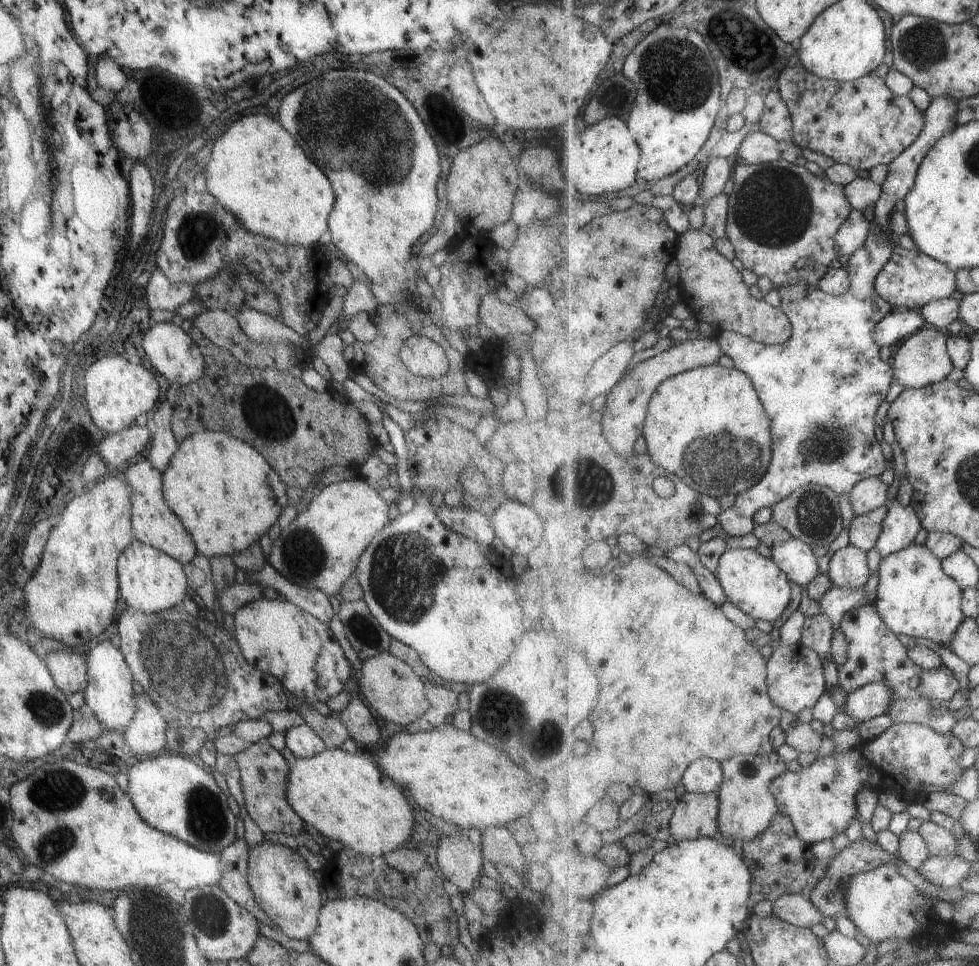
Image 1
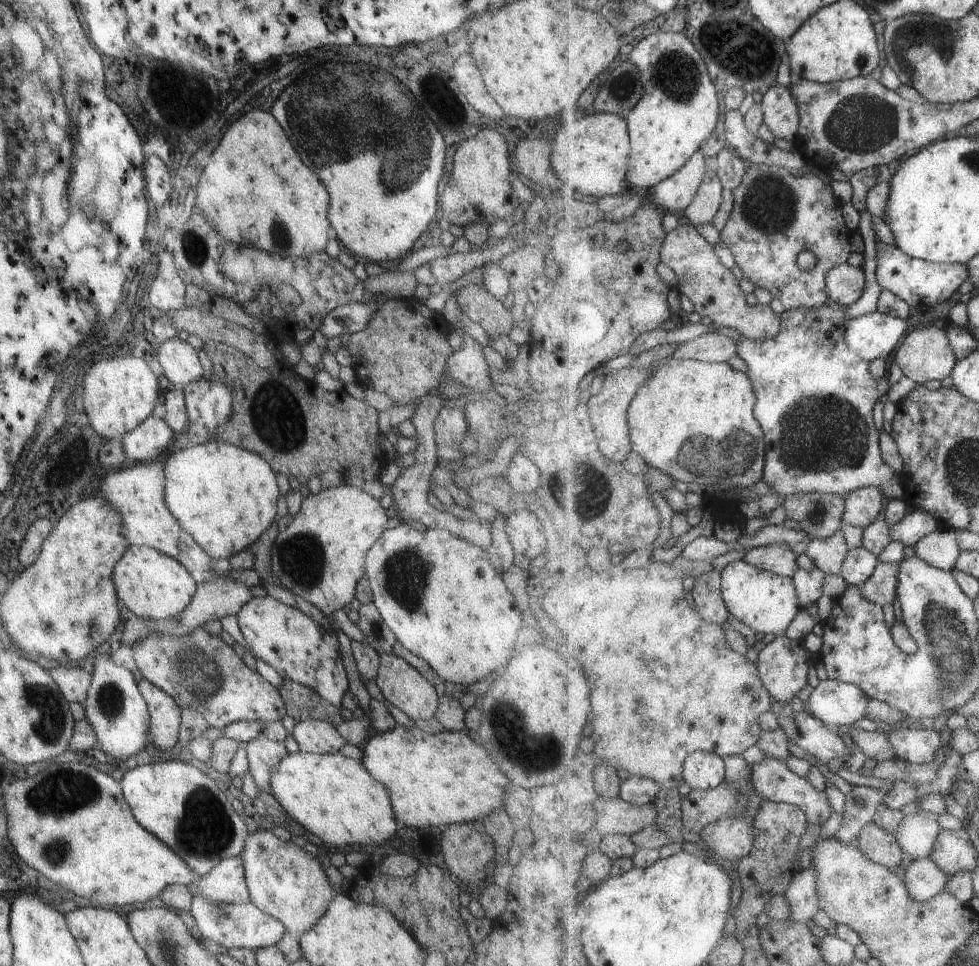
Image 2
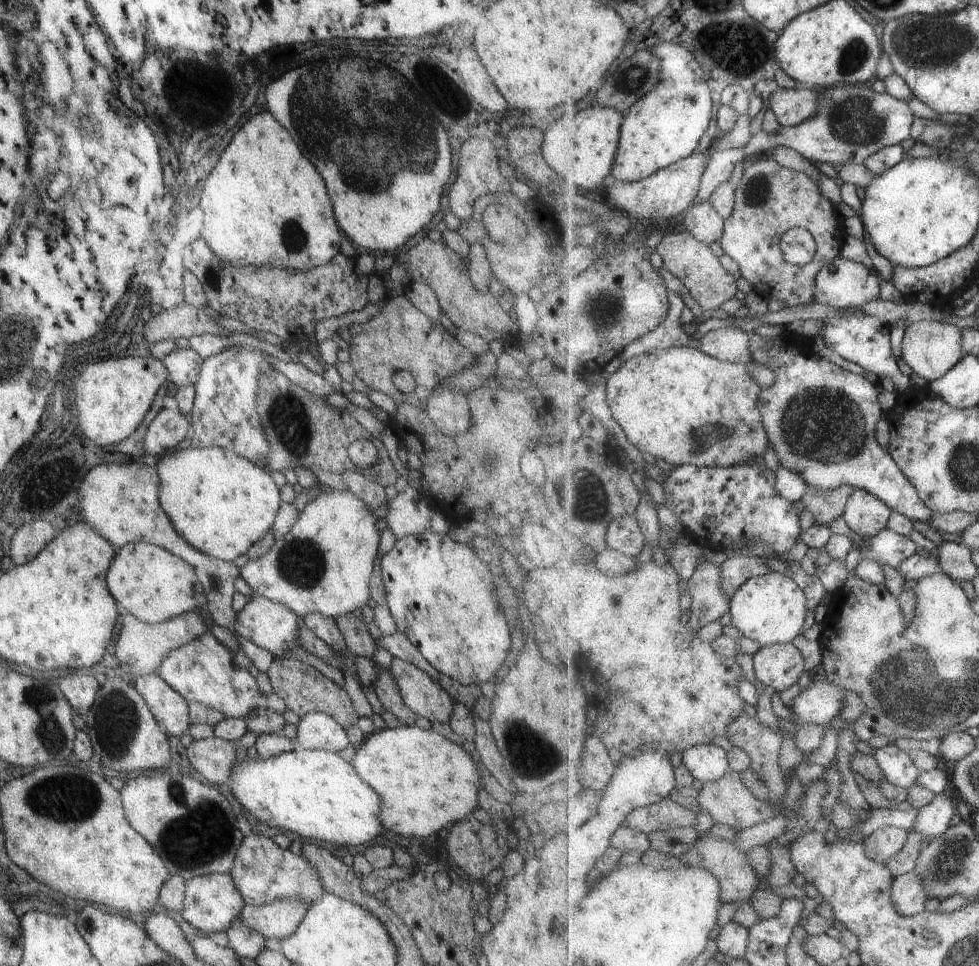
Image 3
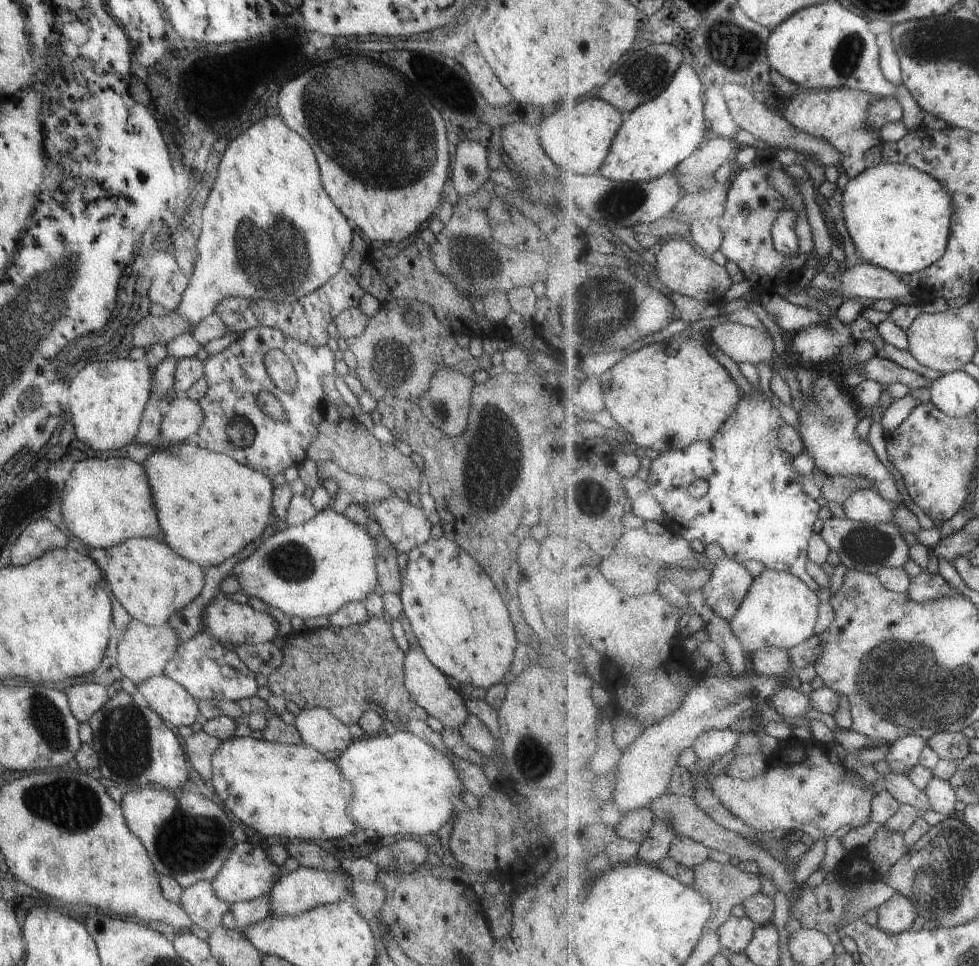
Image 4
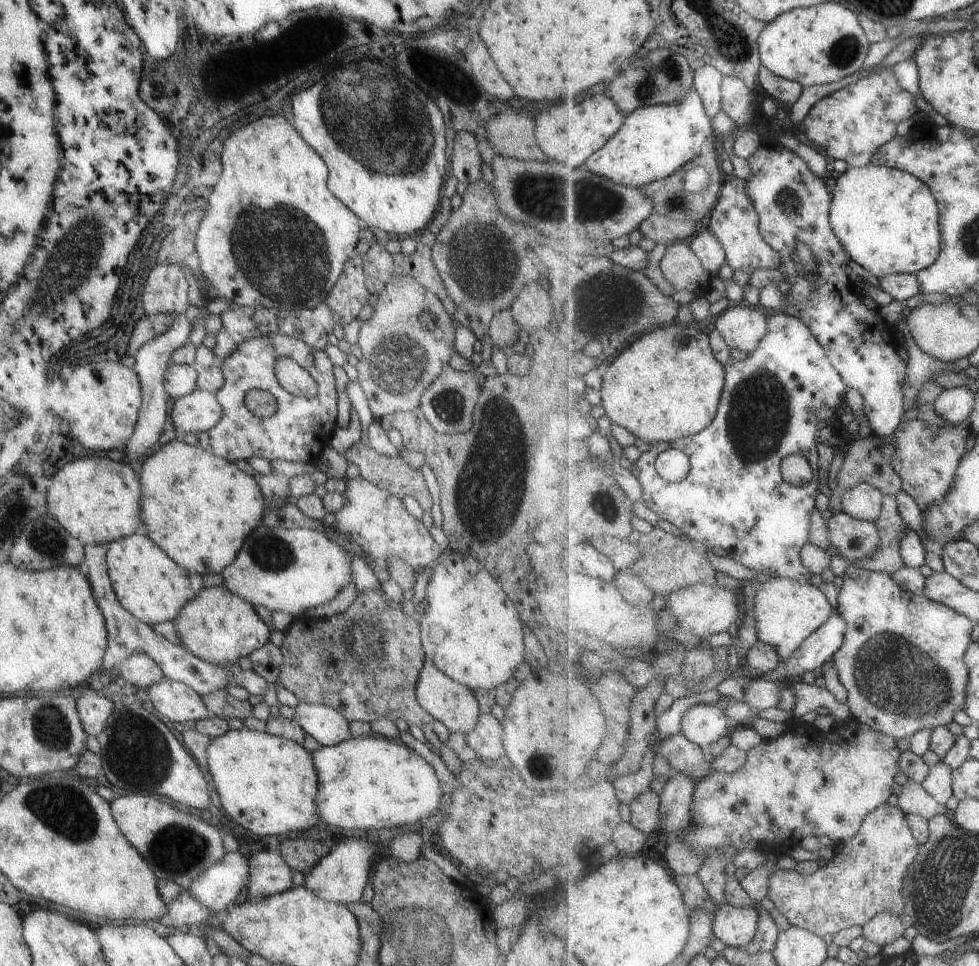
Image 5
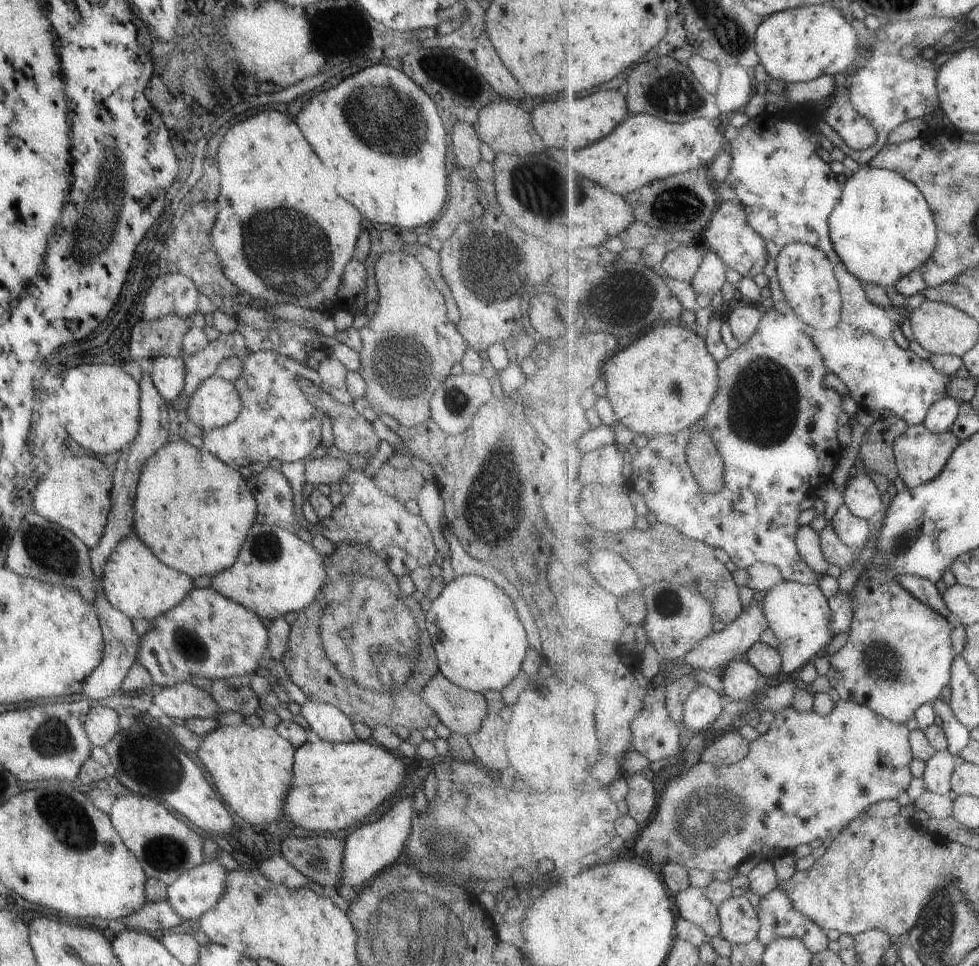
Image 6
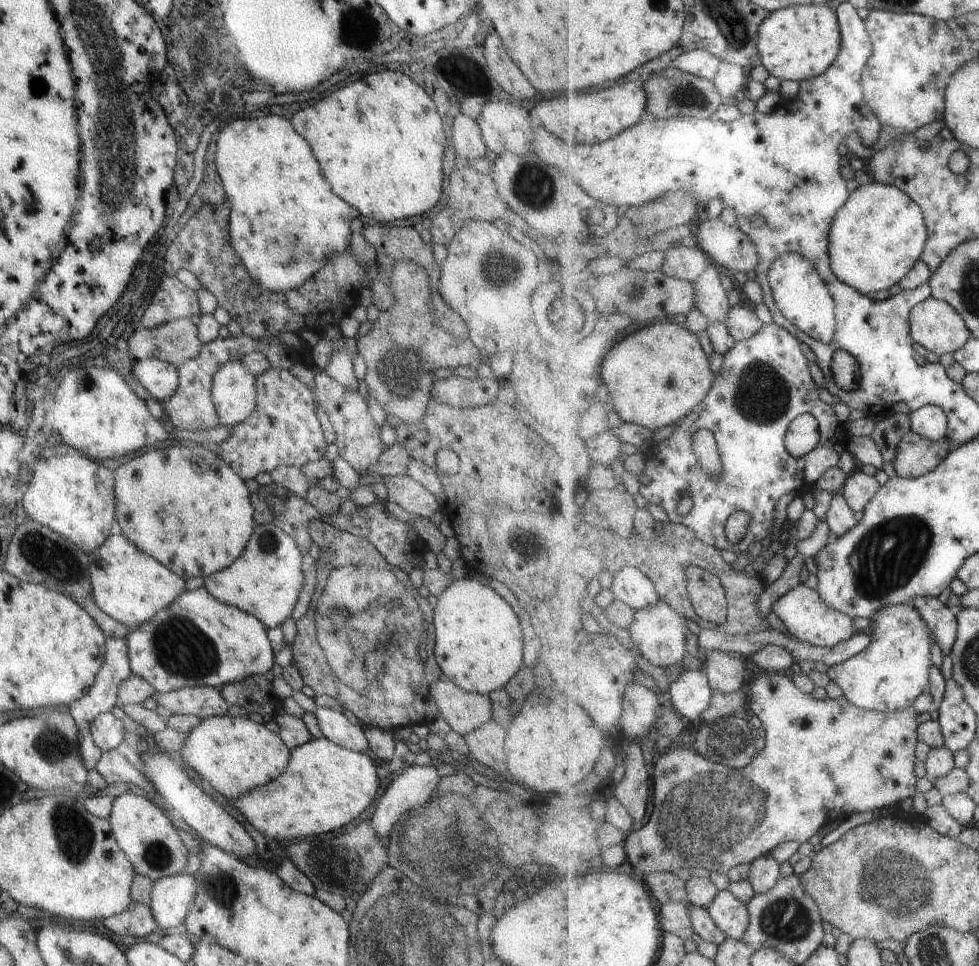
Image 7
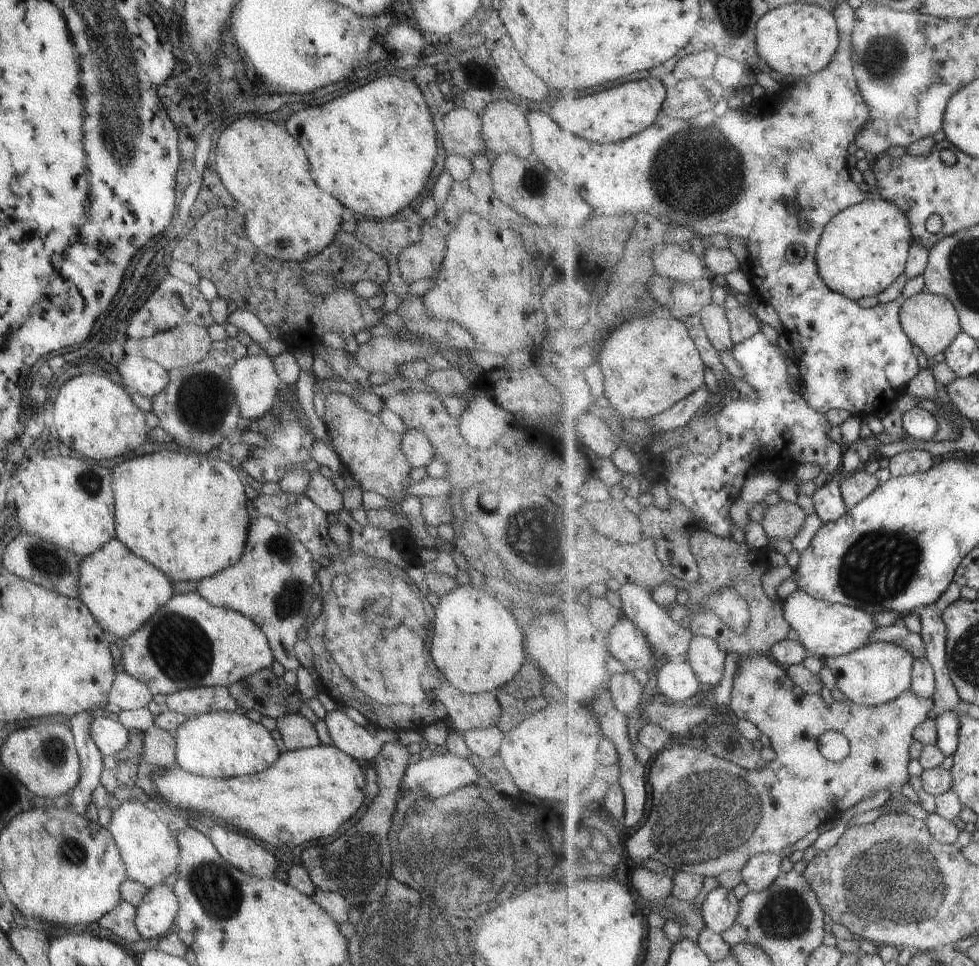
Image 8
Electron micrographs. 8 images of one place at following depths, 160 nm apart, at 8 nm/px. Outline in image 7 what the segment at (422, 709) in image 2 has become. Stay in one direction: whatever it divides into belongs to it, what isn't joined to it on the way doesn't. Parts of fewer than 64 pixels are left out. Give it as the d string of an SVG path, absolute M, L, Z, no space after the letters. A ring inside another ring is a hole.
M445 678L433 681L428 686L428 693L440 717L457 734L464 735L492 717L491 701L487 695L465 692Z

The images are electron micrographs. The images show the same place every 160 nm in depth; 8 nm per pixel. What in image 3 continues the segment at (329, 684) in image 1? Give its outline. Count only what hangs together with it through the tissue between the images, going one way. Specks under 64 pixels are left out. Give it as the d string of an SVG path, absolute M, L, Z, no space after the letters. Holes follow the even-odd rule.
M253 595L247 599L245 606L234 616L233 630L242 638L247 638L250 644L267 650L275 660L282 659L287 650L293 650L296 646L299 647L295 639L298 637L299 626L303 618L293 614L291 610L277 602Z

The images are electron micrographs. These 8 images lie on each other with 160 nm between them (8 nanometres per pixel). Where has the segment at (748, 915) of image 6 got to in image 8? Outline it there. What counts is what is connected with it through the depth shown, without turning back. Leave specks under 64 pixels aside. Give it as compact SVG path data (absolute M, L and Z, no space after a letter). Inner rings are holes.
M717 886L708 892L700 908L705 926L723 934L737 920L741 910L741 900L725 887Z

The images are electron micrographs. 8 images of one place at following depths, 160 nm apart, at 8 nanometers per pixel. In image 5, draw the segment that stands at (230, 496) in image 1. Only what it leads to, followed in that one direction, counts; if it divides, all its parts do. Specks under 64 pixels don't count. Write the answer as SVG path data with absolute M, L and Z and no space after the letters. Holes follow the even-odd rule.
M177 439L160 446L157 452L148 454L140 464L139 504L143 512L141 524L149 540L183 570L189 570L202 577L204 574L220 573L234 560L249 532L261 524L264 502L253 477L239 470L235 463L217 458L198 445L190 445Z

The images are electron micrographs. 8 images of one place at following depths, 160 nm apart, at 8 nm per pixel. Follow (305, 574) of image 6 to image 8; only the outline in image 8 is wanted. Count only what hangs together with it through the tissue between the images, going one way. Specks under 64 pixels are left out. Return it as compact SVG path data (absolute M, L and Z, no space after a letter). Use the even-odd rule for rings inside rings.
M259 517L248 522L247 542L245 542L245 548L243 549L241 556L237 559L237 562L234 562L226 569L212 574L210 577L205 577L203 580L197 581L196 593L199 594L199 596L205 600L205 602L212 604L213 606L234 610L235 612L246 616L249 618L249 620L252 620L259 627L259 630L261 630L261 632L266 636L269 648L272 652L272 657L274 658L275 662L279 662L285 671L289 669L295 670L300 666L293 652L293 644L295 644L295 642L298 640L297 637L295 637L295 634L297 634L297 630L299 630L299 628L306 628L304 623L306 622L308 613L317 607L317 594L315 591L316 574L313 572L313 566L311 566L312 560L312 554L289 532L289 530L287 530L287 528L285 528L285 526L283 526L281 523L278 523L276 520L273 520L272 518Z

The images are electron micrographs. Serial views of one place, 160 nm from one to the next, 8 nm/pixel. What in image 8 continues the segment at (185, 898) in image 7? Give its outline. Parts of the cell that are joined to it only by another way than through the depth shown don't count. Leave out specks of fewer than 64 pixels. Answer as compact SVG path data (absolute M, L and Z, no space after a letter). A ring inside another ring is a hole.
M159 883L148 889L139 906L135 907L133 919L135 928L141 938L159 938L173 928L174 914L177 912L177 899L172 888Z

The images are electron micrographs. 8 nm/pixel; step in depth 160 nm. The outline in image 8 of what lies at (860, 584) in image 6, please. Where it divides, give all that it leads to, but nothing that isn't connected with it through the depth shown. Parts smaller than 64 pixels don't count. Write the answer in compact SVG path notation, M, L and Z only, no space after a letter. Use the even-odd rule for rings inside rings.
M875 642L848 655L829 657L825 665L833 672L839 690L861 706L888 703L912 690L915 658L911 650L895 643Z

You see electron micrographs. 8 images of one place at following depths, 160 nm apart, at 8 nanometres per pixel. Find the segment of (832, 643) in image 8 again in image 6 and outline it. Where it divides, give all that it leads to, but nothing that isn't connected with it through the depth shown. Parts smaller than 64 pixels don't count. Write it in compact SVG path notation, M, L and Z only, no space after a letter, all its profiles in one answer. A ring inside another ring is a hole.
M784 581L767 591L763 598L763 612L769 622L781 653L781 672L793 674L808 663L813 663L817 656L823 655L825 648L833 640L832 611L827 596L821 588L796 581Z

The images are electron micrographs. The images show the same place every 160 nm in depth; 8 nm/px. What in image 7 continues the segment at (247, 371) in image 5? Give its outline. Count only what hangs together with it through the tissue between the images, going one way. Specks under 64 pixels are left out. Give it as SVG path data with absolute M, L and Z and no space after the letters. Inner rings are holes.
M271 366L254 376L254 381L255 408L245 420L229 427L231 436L217 445L217 456L243 480L254 478L259 472L271 472L281 465L299 469L301 465L323 457L327 444L313 413L313 394L305 382L295 379L287 369Z

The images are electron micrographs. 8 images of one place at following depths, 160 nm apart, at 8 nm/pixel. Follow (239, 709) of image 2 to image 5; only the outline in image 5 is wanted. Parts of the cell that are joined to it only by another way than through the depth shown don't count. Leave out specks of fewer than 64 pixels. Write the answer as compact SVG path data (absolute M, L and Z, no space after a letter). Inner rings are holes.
M108 544L84 545L82 560L83 573L88 580L92 598L96 602L106 628L106 647L100 664L103 671L111 671L122 664L126 658L137 651L145 653L162 672L162 676L172 681L179 681L203 697L214 690L225 691L229 685L241 686L249 694L263 696L267 688L266 680L250 670L241 670L237 663L224 666L212 665L196 656L193 656L185 647L172 643L161 635L155 634L151 627L144 622L133 618L118 602L110 587L110 580L106 571L106 546Z

